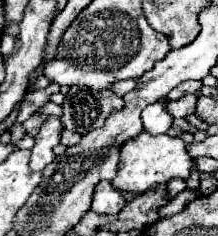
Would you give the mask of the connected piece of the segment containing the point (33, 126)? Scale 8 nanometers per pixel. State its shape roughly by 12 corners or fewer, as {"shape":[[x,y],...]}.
{"shape":[[41,114],[29,116],[23,122],[29,136],[39,132],[45,116]]}

